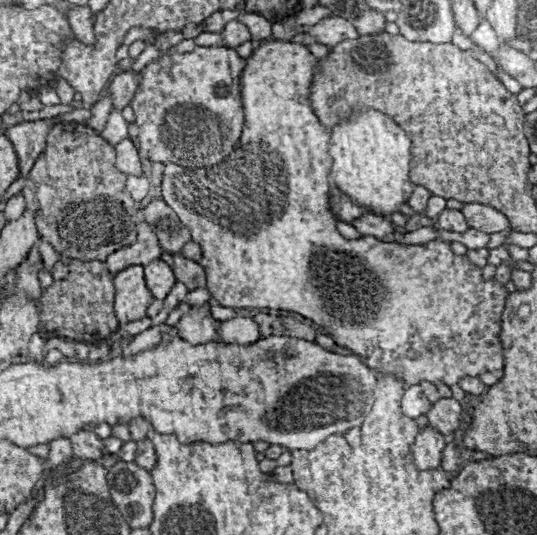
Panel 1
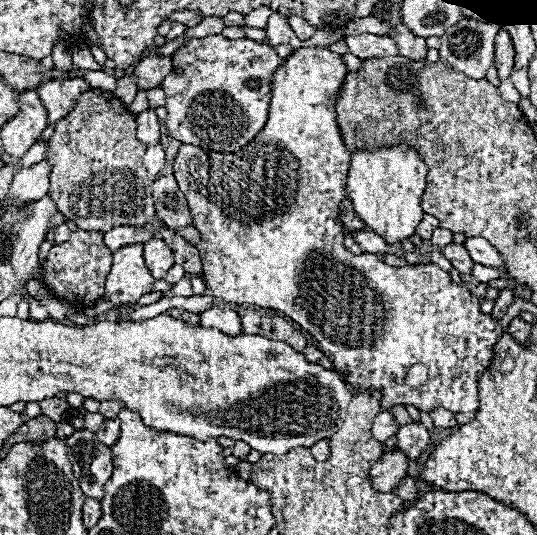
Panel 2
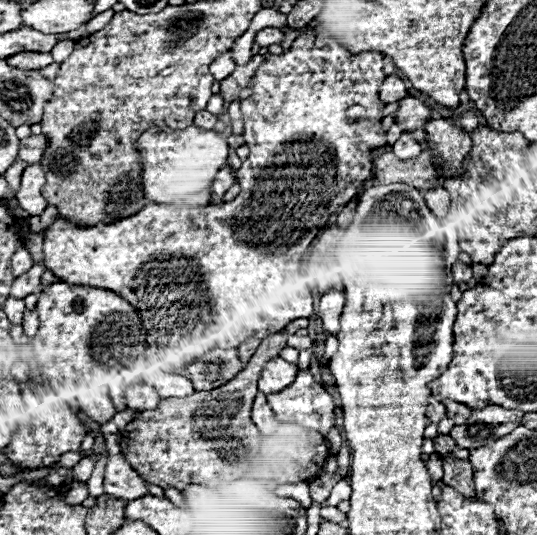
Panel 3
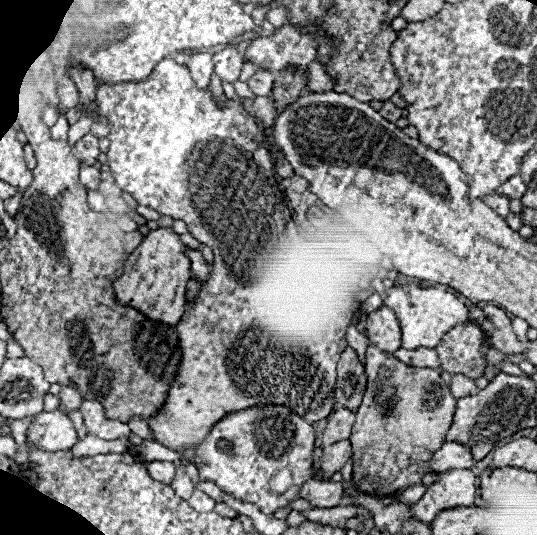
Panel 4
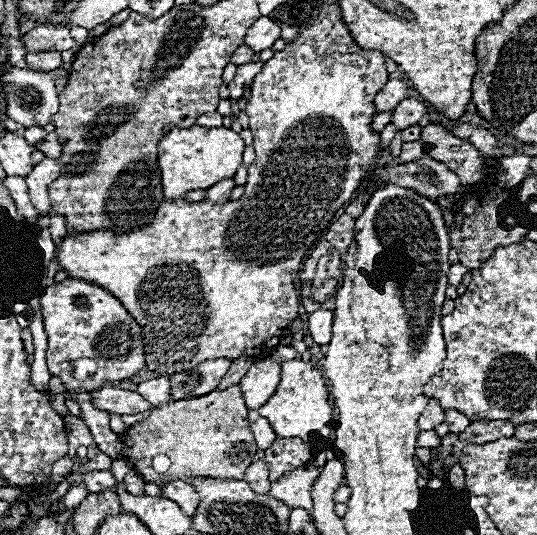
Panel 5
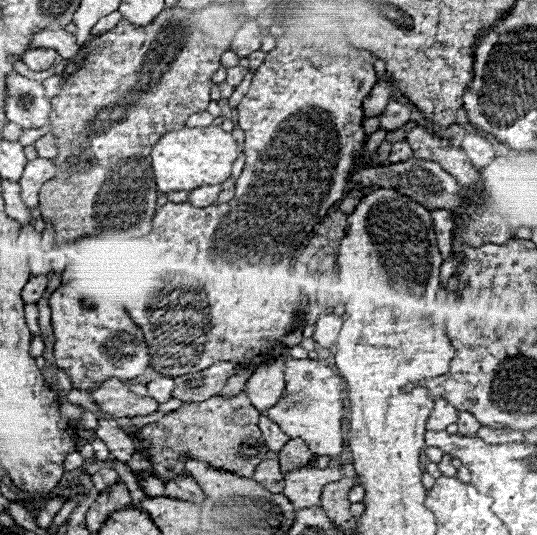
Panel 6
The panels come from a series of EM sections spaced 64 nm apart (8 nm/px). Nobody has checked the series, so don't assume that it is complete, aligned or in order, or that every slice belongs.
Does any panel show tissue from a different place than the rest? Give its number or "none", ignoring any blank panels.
none

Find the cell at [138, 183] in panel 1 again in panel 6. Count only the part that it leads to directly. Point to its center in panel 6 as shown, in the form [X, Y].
[161, 389]

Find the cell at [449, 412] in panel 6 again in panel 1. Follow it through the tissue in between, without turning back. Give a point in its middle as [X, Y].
[137, 432]

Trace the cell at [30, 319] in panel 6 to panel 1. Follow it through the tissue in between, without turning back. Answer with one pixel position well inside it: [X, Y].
[213, 24]

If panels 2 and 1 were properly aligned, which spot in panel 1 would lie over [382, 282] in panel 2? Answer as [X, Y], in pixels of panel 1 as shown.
[383, 261]

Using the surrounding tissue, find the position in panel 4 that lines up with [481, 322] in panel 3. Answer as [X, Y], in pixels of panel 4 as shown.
[443, 122]

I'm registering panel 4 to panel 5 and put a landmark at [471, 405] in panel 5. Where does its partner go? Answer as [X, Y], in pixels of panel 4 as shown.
[511, 164]

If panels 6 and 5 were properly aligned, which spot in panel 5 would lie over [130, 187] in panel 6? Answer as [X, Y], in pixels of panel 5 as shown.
[139, 188]

